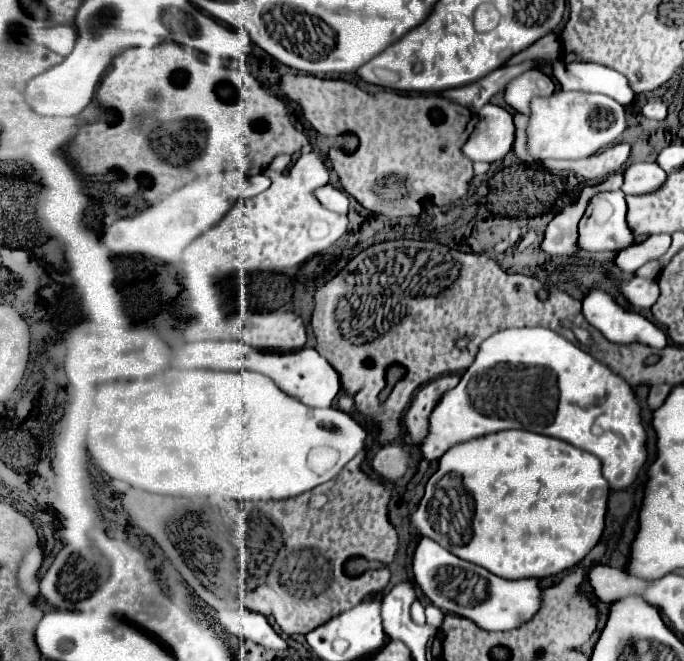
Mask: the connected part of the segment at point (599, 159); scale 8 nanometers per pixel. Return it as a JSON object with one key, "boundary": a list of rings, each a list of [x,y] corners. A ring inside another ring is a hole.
{"boundary":[[[615,144],[615,146],[611,146],[599,154],[583,158],[583,160],[557,162],[557,168],[561,168],[561,170],[569,168],[587,180],[605,180],[611,174],[621,170],[621,166],[629,158],[629,150],[631,150],[629,144]]]}

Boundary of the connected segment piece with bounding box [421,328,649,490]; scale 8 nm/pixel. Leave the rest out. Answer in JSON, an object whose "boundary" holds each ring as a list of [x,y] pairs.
{"boundary":[[[507,328],[489,336],[481,344],[475,362],[465,370],[459,384],[441,398],[429,422],[429,436],[421,446],[425,460],[437,460],[451,446],[483,434],[525,428],[529,432],[565,440],[595,454],[603,464],[603,476],[609,486],[613,490],[625,490],[637,480],[649,458],[647,432],[643,428],[641,404],[635,390],[609,366],[603,366],[603,362],[549,328]]]}

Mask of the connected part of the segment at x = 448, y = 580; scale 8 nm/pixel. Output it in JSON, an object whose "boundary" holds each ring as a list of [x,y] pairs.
{"boundary":[[[421,538],[413,554],[413,578],[433,606],[443,612],[465,616],[483,630],[511,630],[527,622],[541,604],[541,590],[535,578],[503,580],[485,568],[453,556],[431,538]]]}

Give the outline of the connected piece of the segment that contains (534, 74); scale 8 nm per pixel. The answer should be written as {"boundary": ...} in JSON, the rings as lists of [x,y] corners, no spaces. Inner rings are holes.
{"boundary":[[[529,70],[517,78],[513,78],[505,88],[505,102],[509,108],[529,116],[531,114],[531,98],[535,96],[551,96],[555,92],[555,82],[551,76],[541,70]]]}

